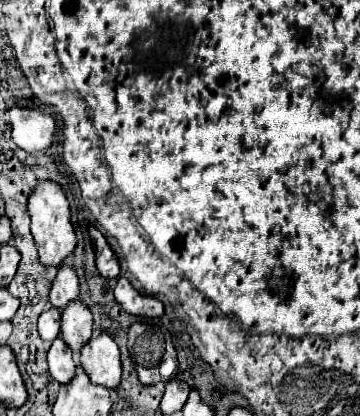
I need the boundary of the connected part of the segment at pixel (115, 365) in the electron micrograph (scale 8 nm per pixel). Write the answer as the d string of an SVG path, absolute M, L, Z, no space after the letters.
M98 334L94 336L80 354L82 368L92 380L92 384L100 384L106 388L120 386L122 378L122 364L120 364L120 350L112 336Z

